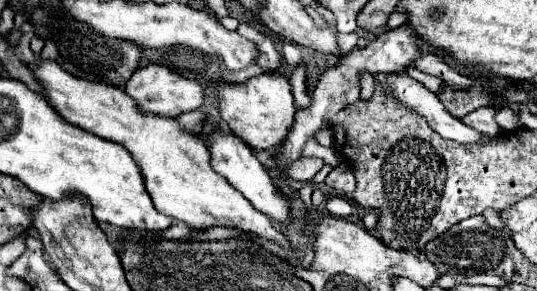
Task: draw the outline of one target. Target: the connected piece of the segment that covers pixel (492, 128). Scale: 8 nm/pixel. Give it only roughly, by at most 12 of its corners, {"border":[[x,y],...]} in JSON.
{"border":[[495,107],[475,109],[463,123],[495,137],[501,127]]}

